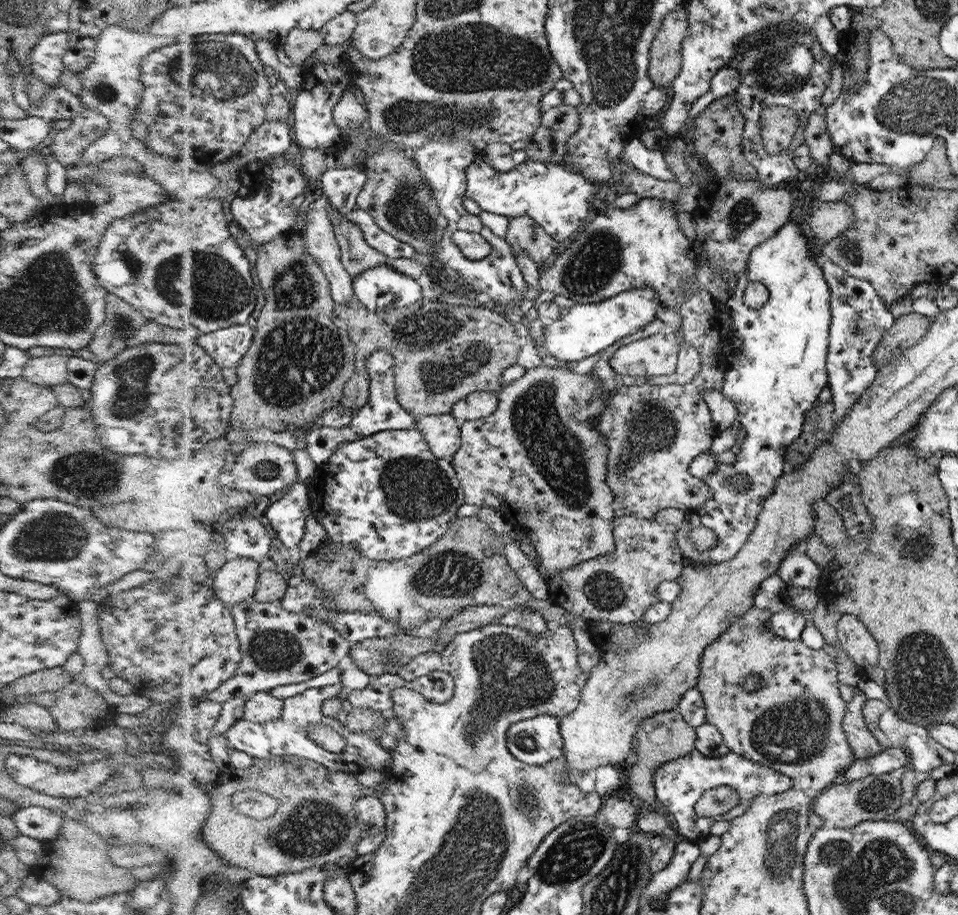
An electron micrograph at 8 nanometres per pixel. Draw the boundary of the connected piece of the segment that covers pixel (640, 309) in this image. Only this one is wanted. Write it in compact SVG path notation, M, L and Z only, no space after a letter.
M648 287L624 291L622 294L616 295L612 299L606 299L602 303L574 304L567 311L562 311L556 321L550 321L545 325L544 346L547 351L546 353L564 362L578 362L582 358L604 351L617 340L642 330L649 322L652 322L657 317L657 311L660 310L661 306L662 304L658 300L657 292Z

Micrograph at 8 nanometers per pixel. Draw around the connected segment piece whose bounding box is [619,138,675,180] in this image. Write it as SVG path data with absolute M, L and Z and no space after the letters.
M628 138L625 151L619 157L634 164L644 174L649 174L660 180L675 180L672 170L663 157L662 150L648 150L638 138Z

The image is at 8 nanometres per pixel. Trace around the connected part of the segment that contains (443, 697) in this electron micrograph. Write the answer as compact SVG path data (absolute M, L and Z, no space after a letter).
M433 670L418 680L408 681L408 686L427 696L430 702L442 704L453 697L455 682L451 674Z

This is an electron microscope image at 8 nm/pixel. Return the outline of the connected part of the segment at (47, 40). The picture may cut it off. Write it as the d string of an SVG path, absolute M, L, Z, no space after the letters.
M68 32L48 34L31 50L31 70L46 84L59 84L63 68L63 56L68 50Z

